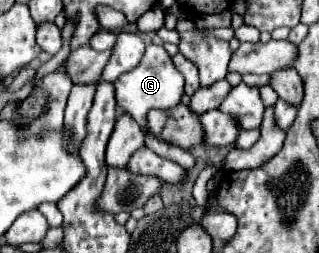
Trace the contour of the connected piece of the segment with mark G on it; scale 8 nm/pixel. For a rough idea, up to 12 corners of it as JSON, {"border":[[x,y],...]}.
{"border":[[162,46],[114,82],[118,106],[140,124],[174,108],[184,76]]}

